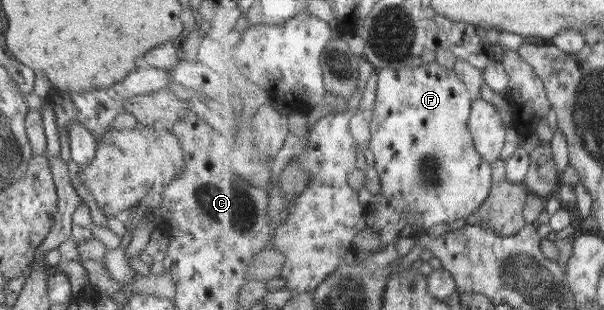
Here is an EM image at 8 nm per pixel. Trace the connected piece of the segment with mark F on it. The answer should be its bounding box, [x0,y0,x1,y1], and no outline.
[372,60,494,244]

